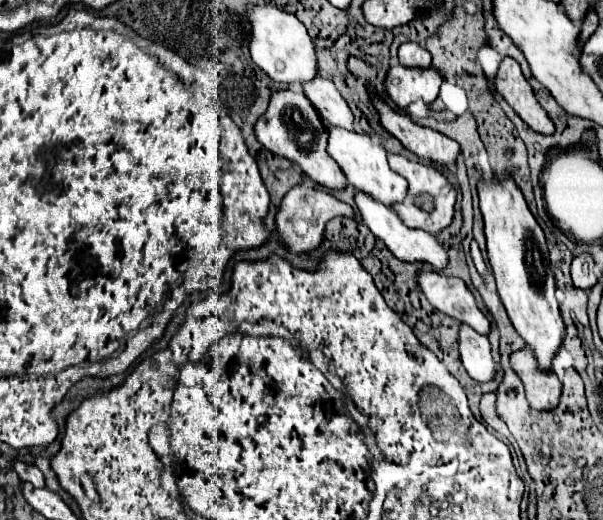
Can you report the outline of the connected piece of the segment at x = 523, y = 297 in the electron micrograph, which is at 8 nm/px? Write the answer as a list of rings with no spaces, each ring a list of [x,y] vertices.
[[[511,178],[493,184],[481,180],[477,190],[481,200],[481,214],[485,220],[487,256],[497,282],[497,292],[511,324],[533,350],[539,370],[549,370],[555,354],[563,346],[565,324],[555,298],[555,278],[549,268],[545,234],[533,218],[521,190]]]

